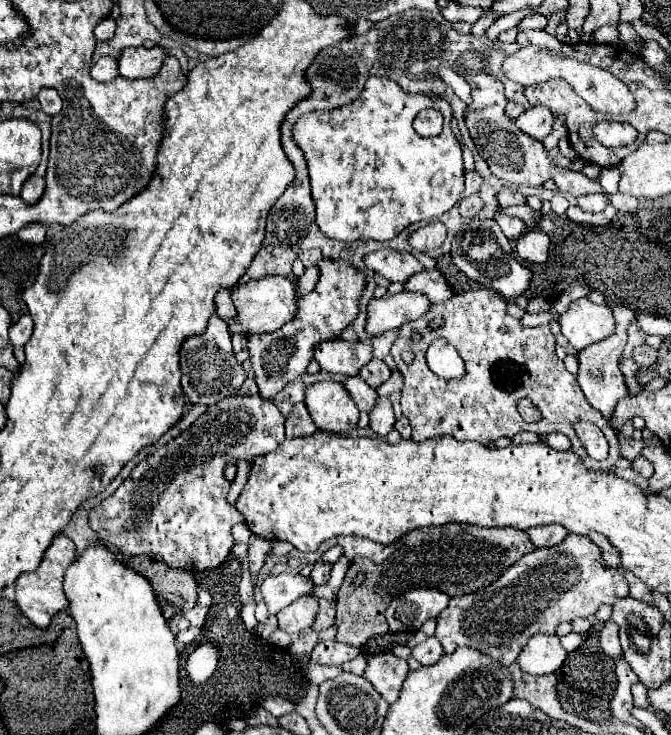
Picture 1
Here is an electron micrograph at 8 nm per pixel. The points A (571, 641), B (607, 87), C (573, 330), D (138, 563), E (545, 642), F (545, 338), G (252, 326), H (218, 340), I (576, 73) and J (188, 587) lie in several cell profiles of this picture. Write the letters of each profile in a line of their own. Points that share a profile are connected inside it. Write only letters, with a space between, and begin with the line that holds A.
A
B I
C
D J
E
F
G
H

